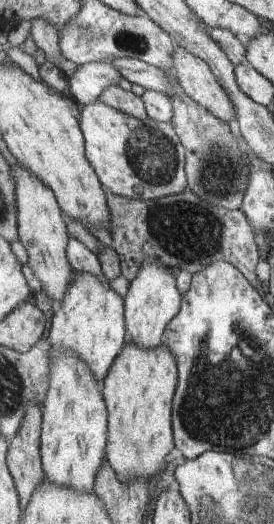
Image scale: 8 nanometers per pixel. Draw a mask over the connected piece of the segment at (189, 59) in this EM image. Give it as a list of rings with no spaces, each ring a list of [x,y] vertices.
[[[175,42],[174,66],[185,92],[220,119],[236,126],[236,110],[230,94],[218,81],[206,60]]]

